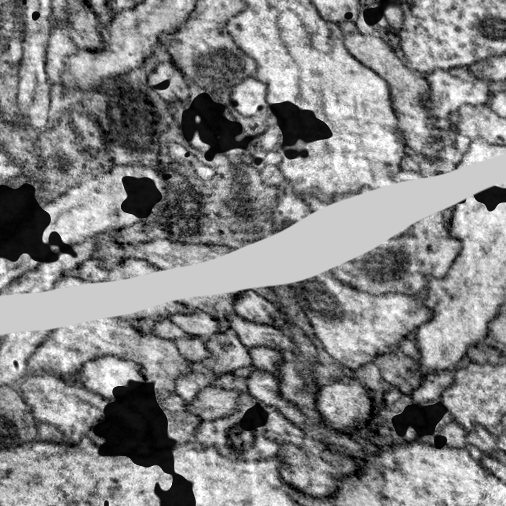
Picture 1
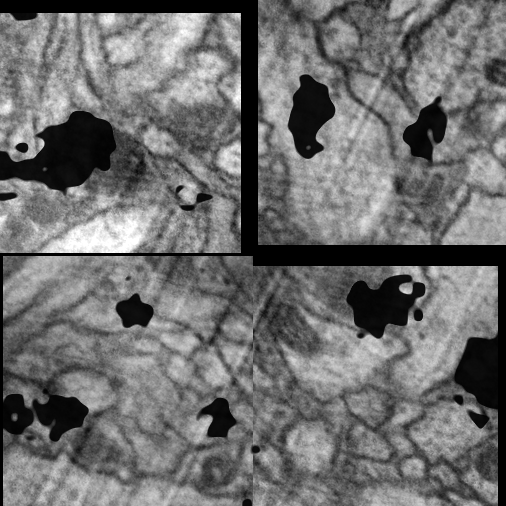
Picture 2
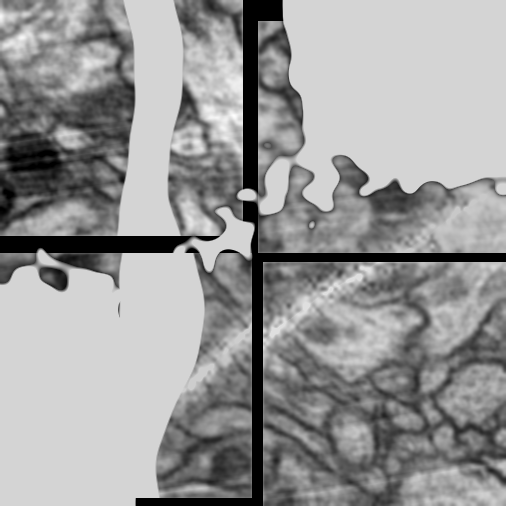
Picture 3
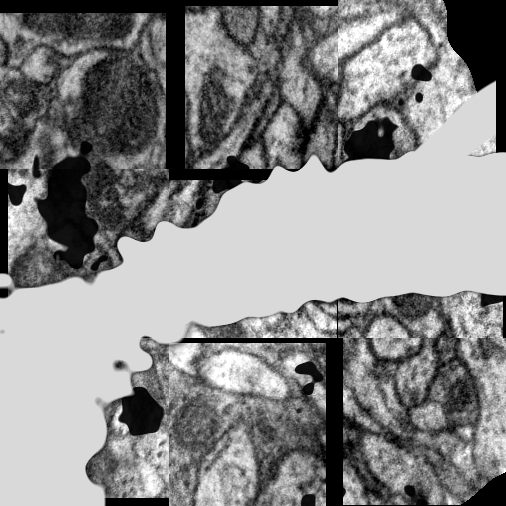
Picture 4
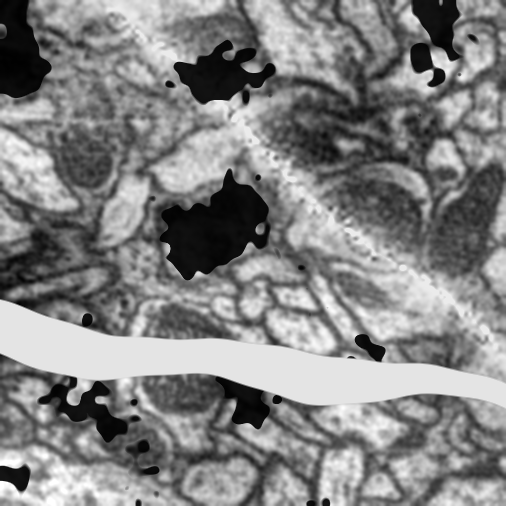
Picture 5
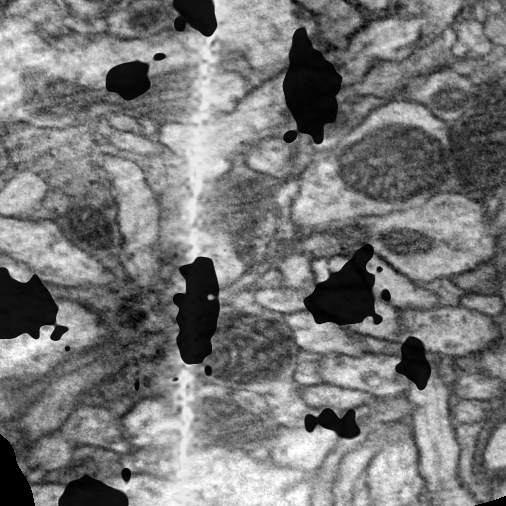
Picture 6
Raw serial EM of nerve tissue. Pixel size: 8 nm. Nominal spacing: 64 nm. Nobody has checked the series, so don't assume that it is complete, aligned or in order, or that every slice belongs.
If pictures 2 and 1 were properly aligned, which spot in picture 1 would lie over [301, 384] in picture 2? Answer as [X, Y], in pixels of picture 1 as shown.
[332, 352]

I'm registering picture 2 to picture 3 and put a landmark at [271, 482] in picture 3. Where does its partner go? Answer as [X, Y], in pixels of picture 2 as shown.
[231, 477]

